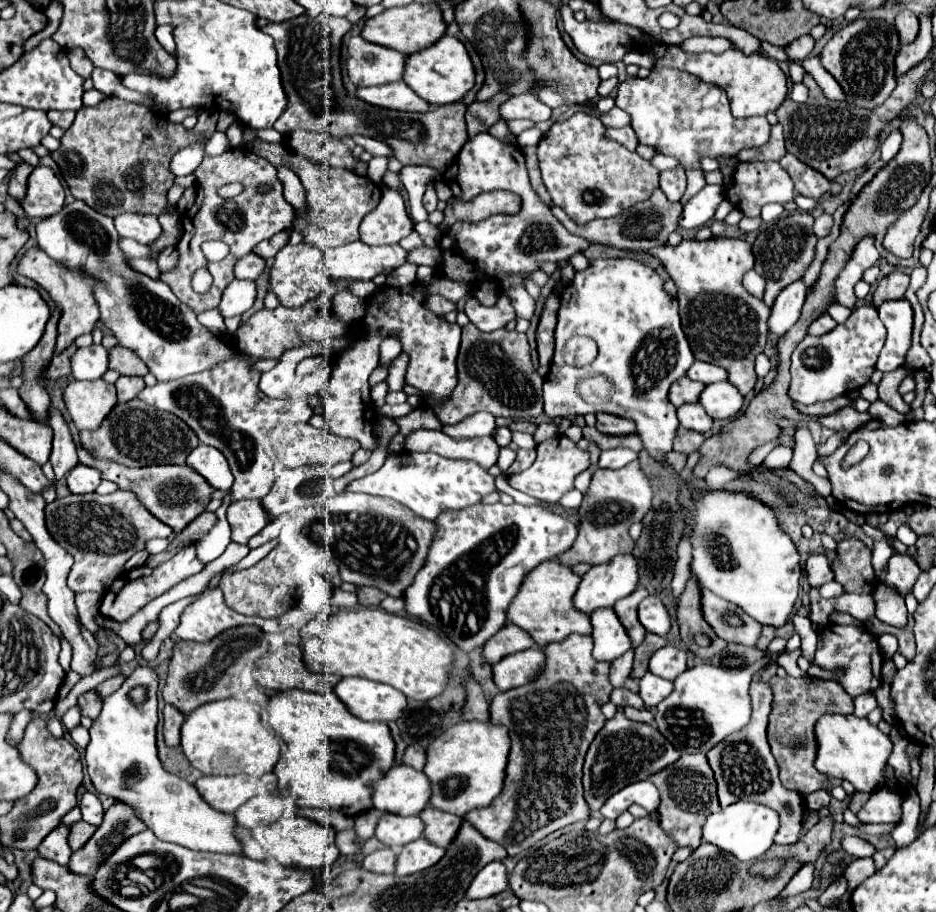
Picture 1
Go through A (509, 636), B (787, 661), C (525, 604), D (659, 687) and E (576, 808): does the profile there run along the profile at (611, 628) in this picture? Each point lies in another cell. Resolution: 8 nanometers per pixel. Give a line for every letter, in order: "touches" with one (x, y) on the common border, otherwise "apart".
A: apart
B: apart
C: touches (591, 624)
D: apart
E: touches (592, 654)

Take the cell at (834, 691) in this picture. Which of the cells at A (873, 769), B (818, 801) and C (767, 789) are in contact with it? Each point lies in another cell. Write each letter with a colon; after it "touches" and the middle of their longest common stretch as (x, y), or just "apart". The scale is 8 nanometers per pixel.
A: touches (817, 743)
B: touches (814, 791)
C: touches (770, 746)

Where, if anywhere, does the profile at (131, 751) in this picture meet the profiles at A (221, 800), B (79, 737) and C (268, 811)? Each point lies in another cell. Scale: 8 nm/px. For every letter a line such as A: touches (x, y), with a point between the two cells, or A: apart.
A: touches (209, 803)
B: touches (89, 739)
C: touches (235, 819)

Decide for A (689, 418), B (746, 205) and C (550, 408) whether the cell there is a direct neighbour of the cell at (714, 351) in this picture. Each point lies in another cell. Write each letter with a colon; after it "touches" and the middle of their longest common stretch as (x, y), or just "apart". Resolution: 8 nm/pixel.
A: apart
B: apart
C: touches (682, 329)

